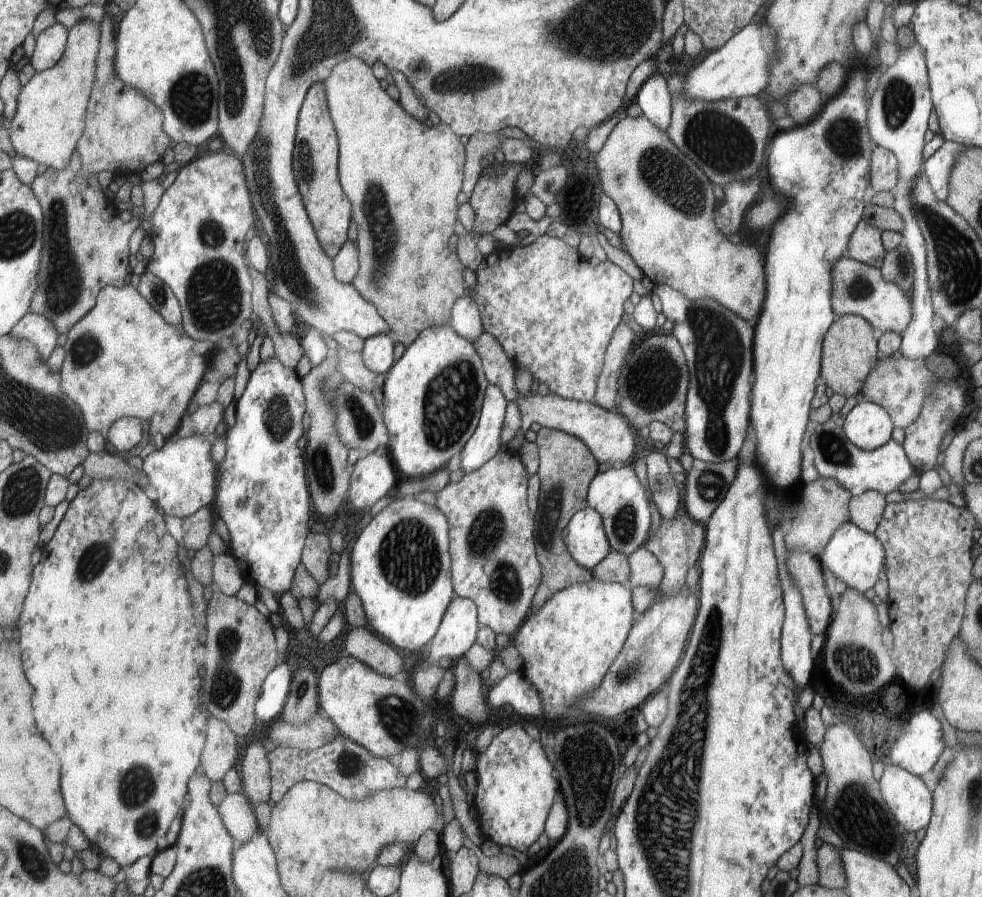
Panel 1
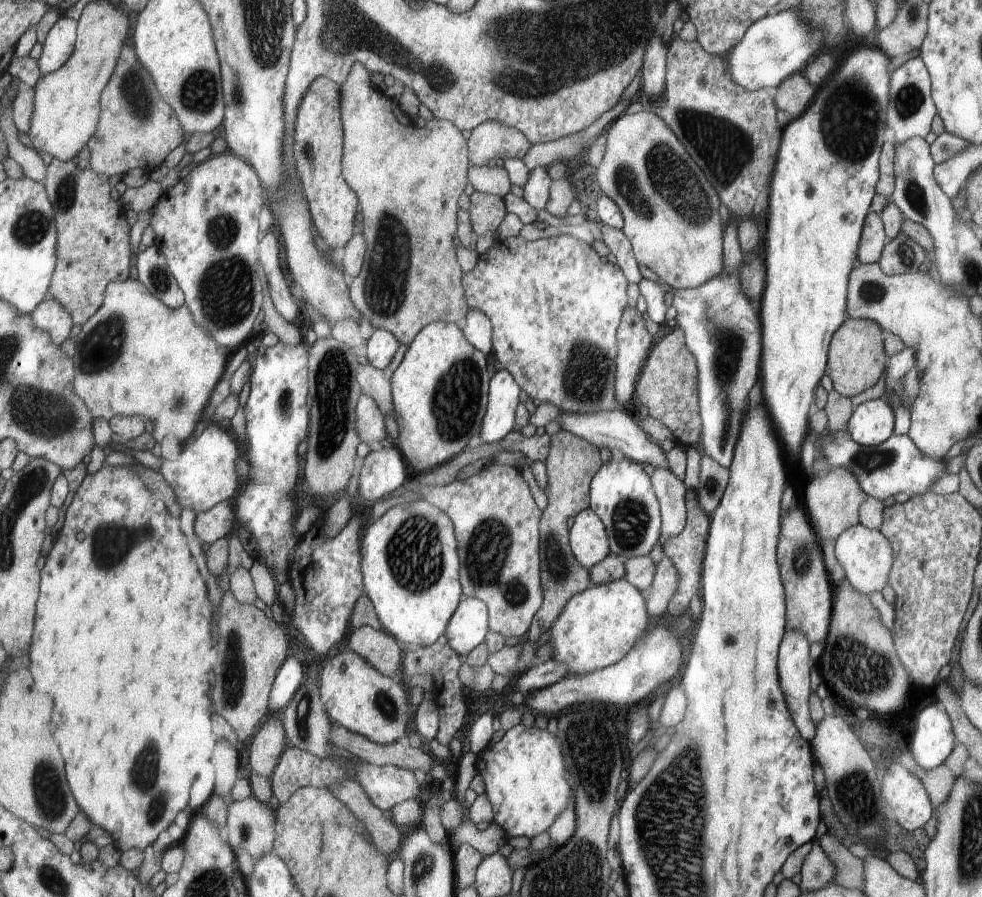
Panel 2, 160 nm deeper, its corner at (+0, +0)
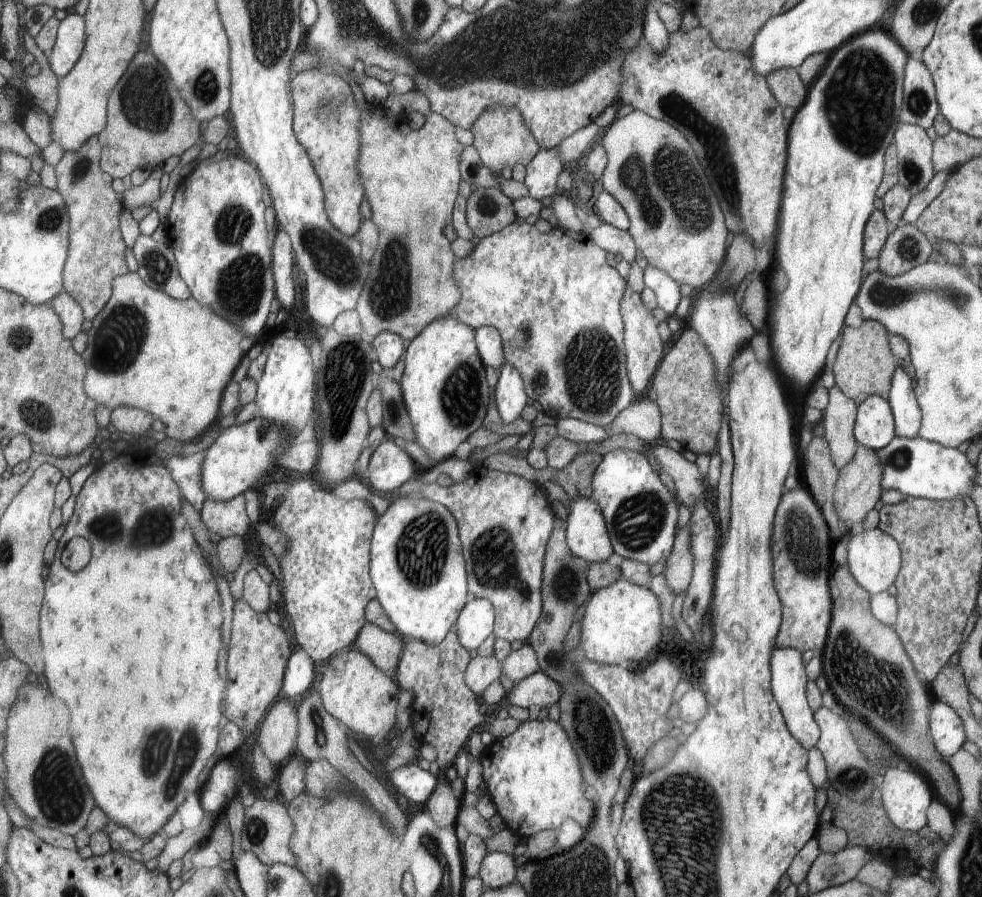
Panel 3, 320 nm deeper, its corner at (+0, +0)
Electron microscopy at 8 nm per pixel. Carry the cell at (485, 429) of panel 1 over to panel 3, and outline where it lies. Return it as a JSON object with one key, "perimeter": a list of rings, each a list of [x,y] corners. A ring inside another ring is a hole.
{"perimeter":[[[504,363],[499,367],[493,390],[496,409],[502,423],[514,421],[520,416],[527,402],[527,396],[520,372],[511,363]]]}

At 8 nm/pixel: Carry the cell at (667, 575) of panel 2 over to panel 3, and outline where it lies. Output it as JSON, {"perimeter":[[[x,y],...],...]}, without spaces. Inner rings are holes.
{"perimeter":[[[683,525],[675,533],[672,551],[664,566],[663,575],[675,596],[687,588],[692,575],[689,525]]]}

